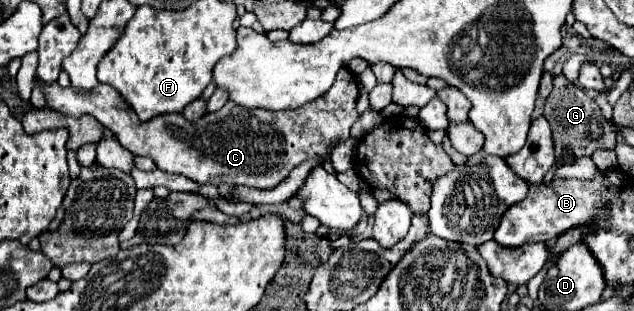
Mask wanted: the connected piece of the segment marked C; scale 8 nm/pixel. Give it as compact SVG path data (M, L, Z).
M341 68L325 96L319 96L313 104L305 104L305 108L295 108L293 112L261 112L259 108L237 108L237 104L227 102L221 110L205 114L201 120L191 122L191 126L181 114L163 114L149 122L139 122L133 108L129 108L121 94L107 84L99 84L93 92L73 86L61 88L57 82L41 86L53 110L75 118L91 114L109 128L131 154L153 158L159 170L181 174L197 184L213 186L229 184L257 190L275 188L301 162L313 158L329 160L329 142L333 138L345 142L353 122L359 118L355 110L359 88L355 76L347 68Z

